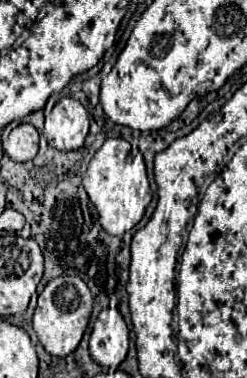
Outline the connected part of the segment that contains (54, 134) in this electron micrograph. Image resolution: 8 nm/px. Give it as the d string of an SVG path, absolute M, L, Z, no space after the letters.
M61 97L49 115L45 115L43 137L61 151L75 151L89 133L87 109L73 97Z

